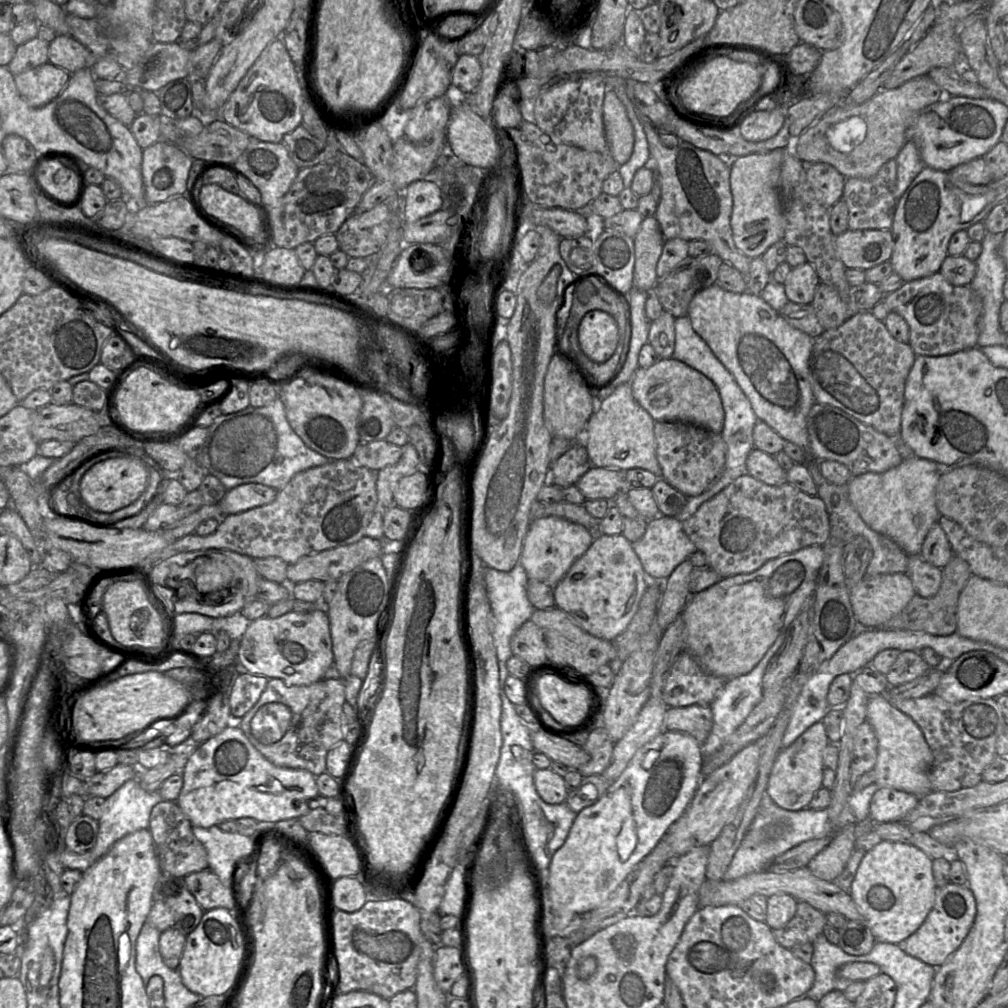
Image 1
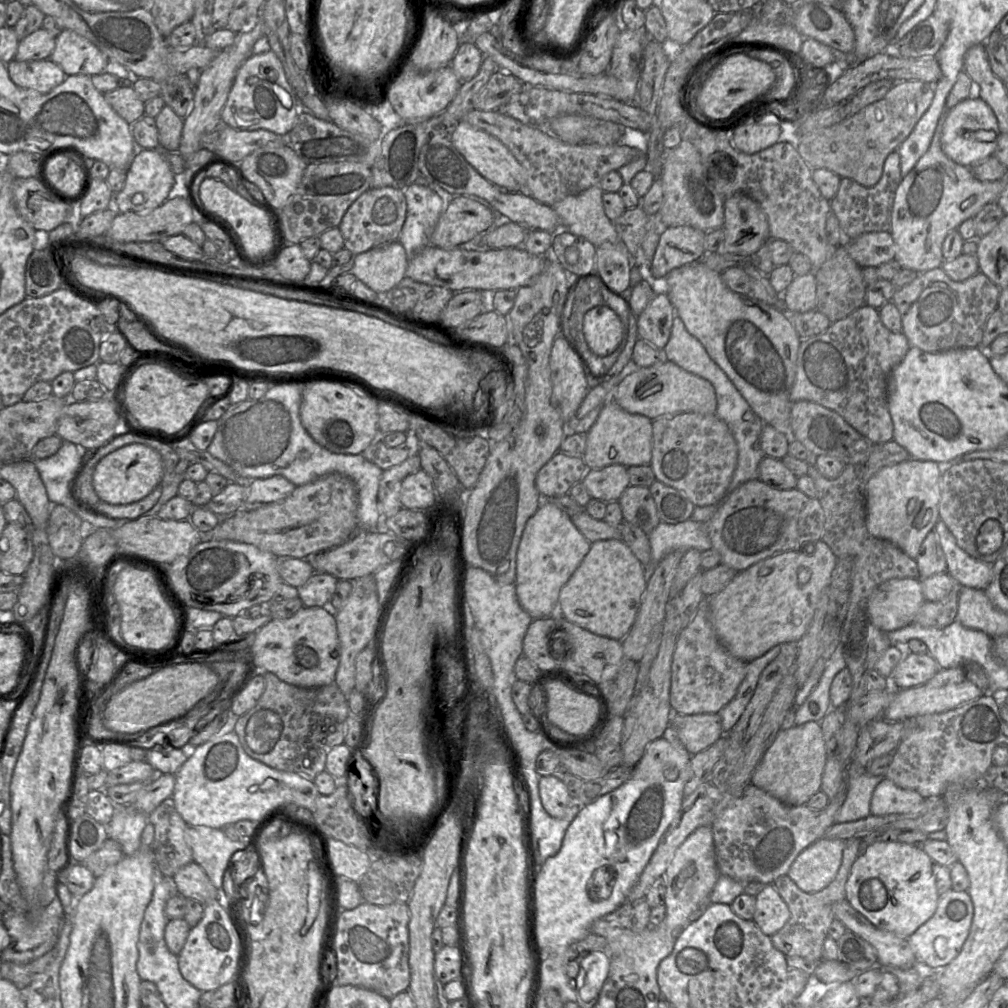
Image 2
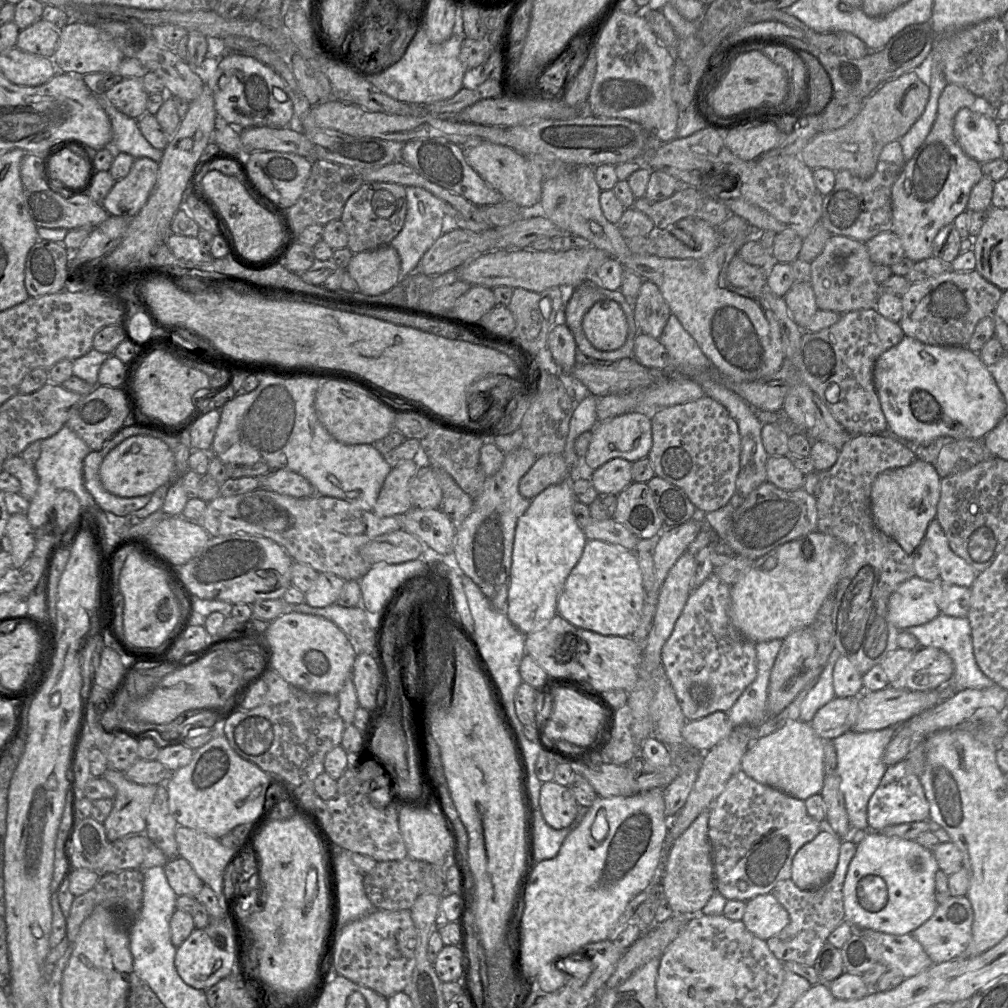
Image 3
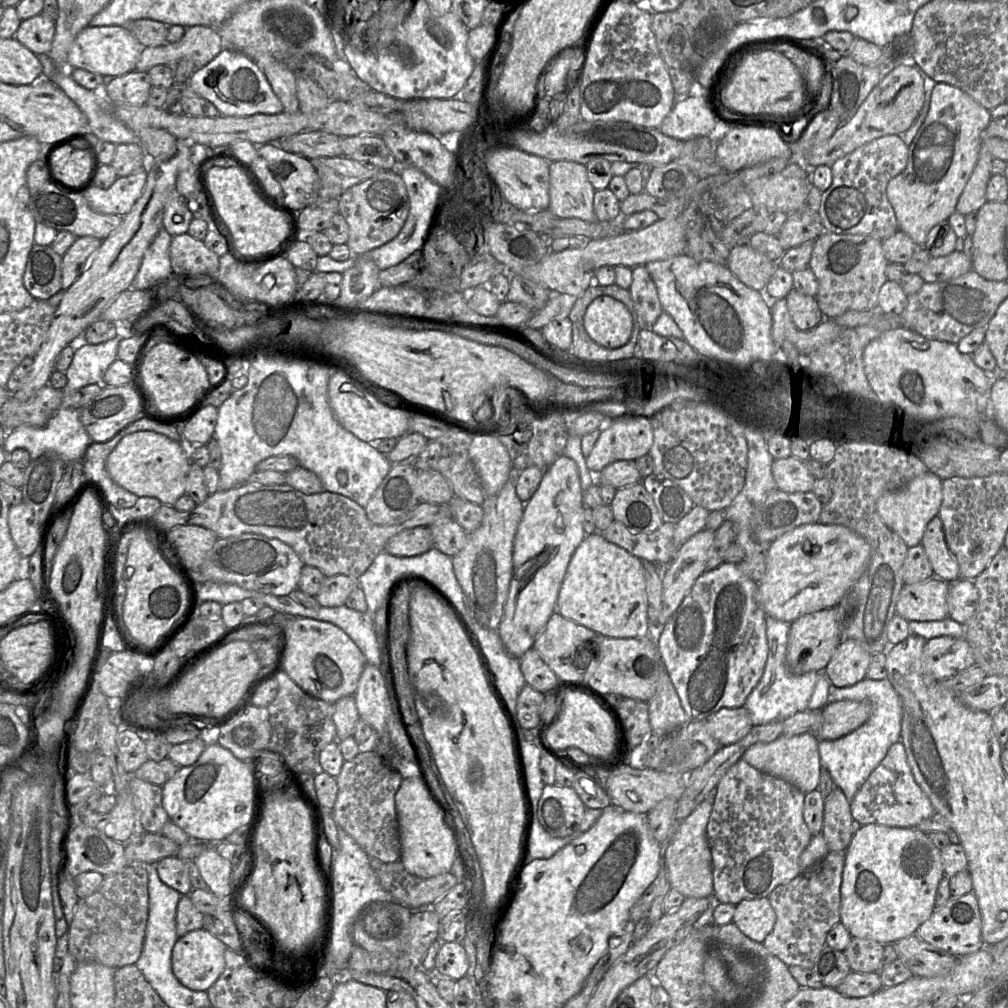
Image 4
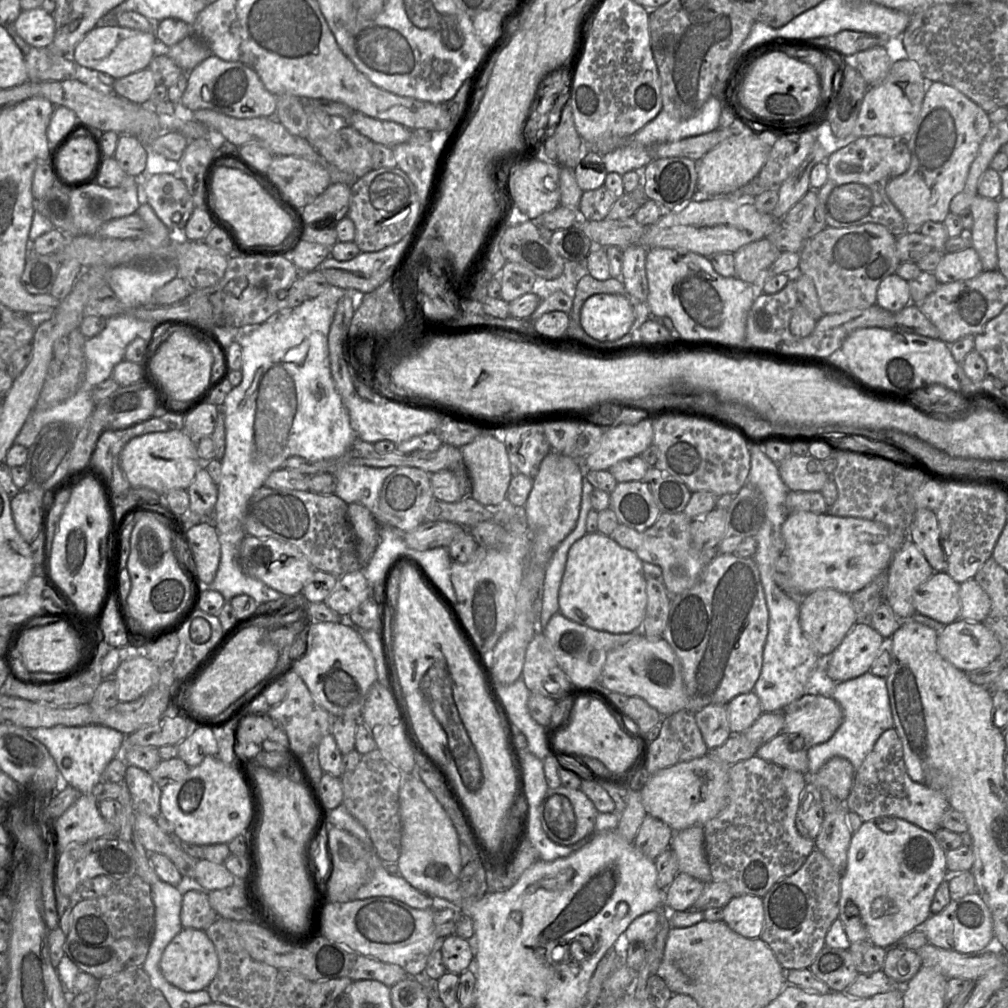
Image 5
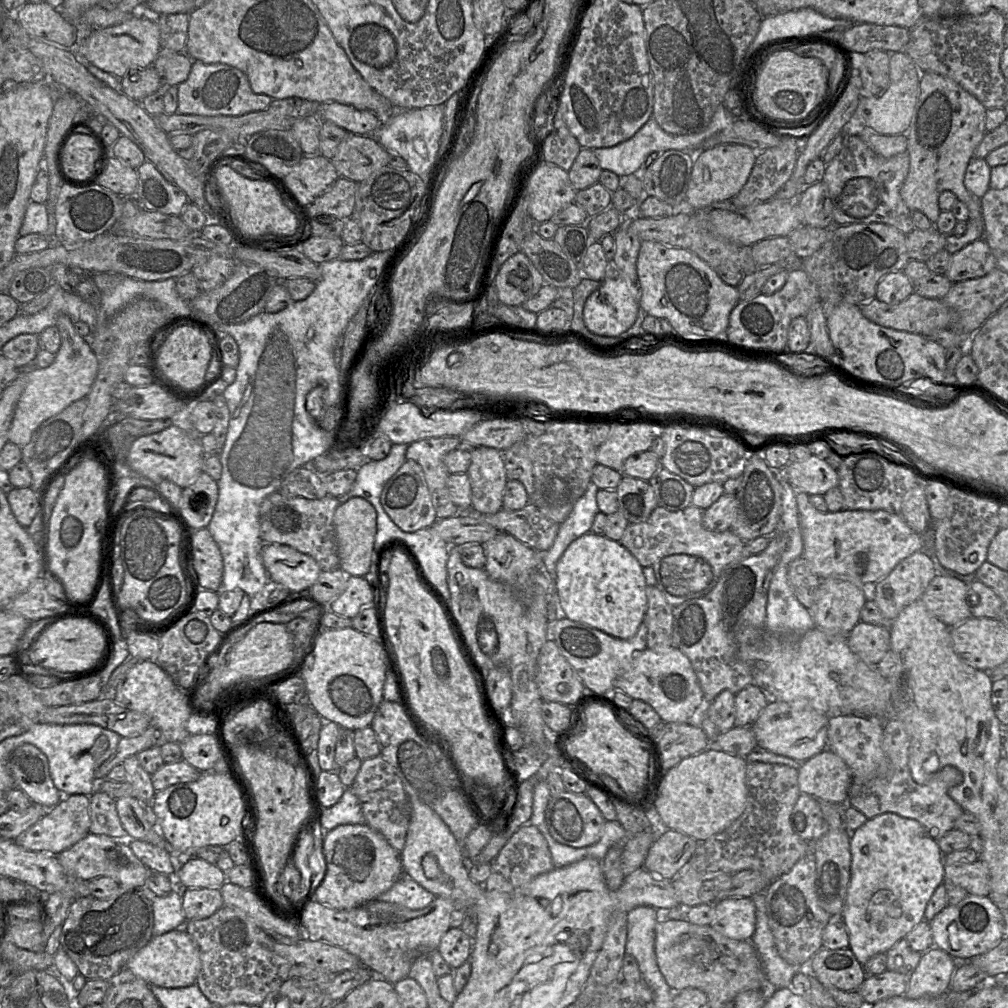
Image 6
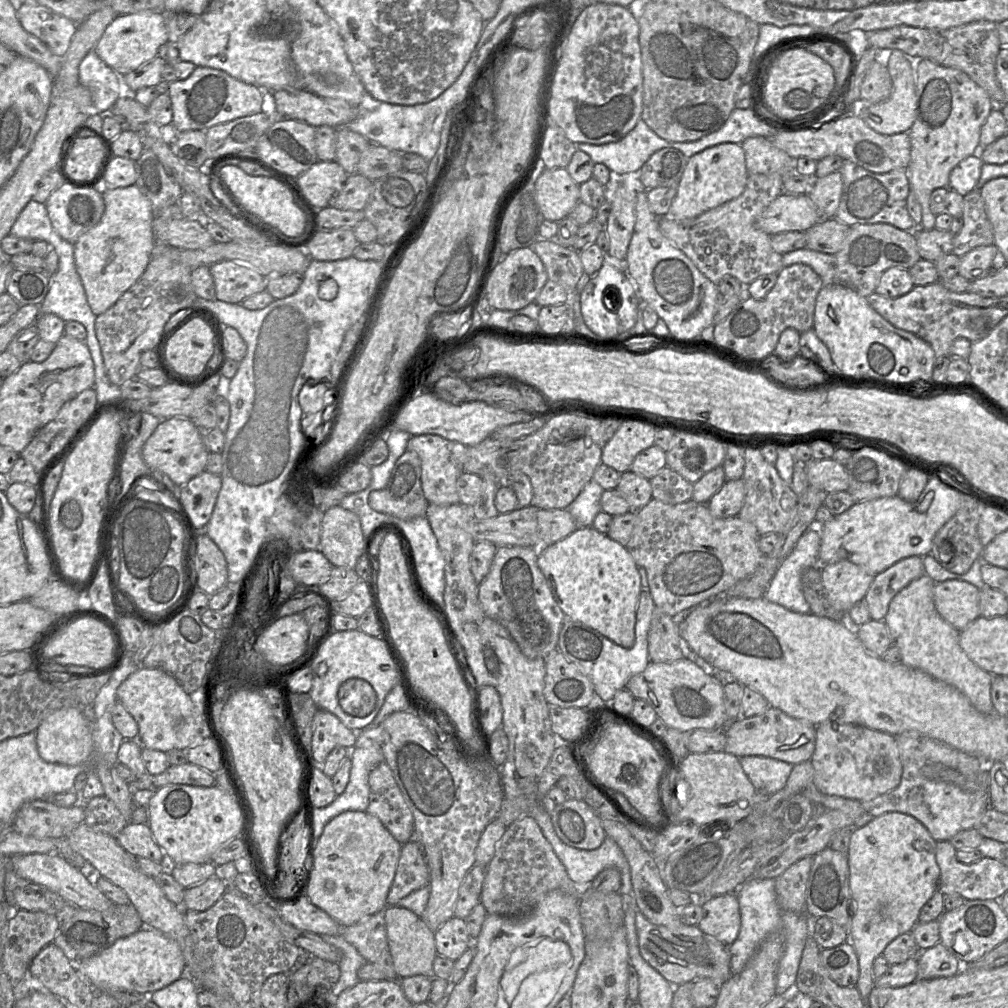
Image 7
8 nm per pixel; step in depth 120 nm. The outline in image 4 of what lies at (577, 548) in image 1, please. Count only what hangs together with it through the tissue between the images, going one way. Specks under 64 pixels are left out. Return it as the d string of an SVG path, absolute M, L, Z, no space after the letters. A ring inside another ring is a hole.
M563 454L544 471L538 489L524 505L524 514L514 539L513 577L502 621L497 629L503 646L513 657L520 659L527 651L533 649L536 639L556 611L559 590L571 557L586 537L583 529L583 512L583 491L577 465Z

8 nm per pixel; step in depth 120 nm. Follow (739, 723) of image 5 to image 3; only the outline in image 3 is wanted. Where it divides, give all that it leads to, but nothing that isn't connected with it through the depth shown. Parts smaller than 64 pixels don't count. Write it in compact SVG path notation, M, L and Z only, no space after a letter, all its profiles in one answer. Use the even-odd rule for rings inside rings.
M716 711L698 720L687 721L682 738L691 749L705 753L726 738L734 727L727 711Z

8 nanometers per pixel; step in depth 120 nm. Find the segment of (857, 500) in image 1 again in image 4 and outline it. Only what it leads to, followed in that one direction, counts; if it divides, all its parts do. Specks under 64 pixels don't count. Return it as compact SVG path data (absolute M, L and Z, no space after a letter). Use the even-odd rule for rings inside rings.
M928 471L901 488L883 494L876 502L876 510L884 524L898 534L908 548L921 543L924 531L930 520L938 515L942 502L942 481Z

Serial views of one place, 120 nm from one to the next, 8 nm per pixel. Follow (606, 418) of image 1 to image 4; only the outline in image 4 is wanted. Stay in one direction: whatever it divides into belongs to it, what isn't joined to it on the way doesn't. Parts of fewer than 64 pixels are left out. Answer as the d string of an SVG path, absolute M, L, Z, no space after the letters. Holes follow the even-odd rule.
M624 416L607 421L591 453L587 468L595 475L619 460L634 460L649 453L654 440L650 418Z

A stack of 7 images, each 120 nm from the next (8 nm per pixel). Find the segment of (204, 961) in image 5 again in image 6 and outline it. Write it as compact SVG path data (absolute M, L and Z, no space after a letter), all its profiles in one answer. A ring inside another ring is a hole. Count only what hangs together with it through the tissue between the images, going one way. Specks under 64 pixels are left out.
M175 929L154 936L128 961L126 968L149 985L164 988L187 987L196 983L201 969L199 949L190 934L184 929Z

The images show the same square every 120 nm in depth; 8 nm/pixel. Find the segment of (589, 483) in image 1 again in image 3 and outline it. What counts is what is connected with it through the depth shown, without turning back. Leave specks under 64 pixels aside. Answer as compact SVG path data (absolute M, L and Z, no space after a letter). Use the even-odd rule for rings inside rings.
M613 458L594 470L590 480L600 495L618 495L632 480L632 462L623 458Z

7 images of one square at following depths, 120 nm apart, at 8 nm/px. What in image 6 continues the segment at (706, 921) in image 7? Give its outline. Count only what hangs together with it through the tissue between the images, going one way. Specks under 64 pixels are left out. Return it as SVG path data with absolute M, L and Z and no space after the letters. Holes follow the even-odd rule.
M725 898L713 905L710 927L727 938L750 941L756 926L756 908L752 898Z

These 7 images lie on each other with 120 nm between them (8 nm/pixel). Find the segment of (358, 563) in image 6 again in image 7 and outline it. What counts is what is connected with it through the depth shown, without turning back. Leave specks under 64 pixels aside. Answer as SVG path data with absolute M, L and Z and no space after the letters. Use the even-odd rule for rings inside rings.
M333 506L324 512L321 523L321 537L319 551L321 551L330 563L335 567L354 568L359 557L364 553L366 555L368 536L365 538L361 529L359 516L339 506Z

